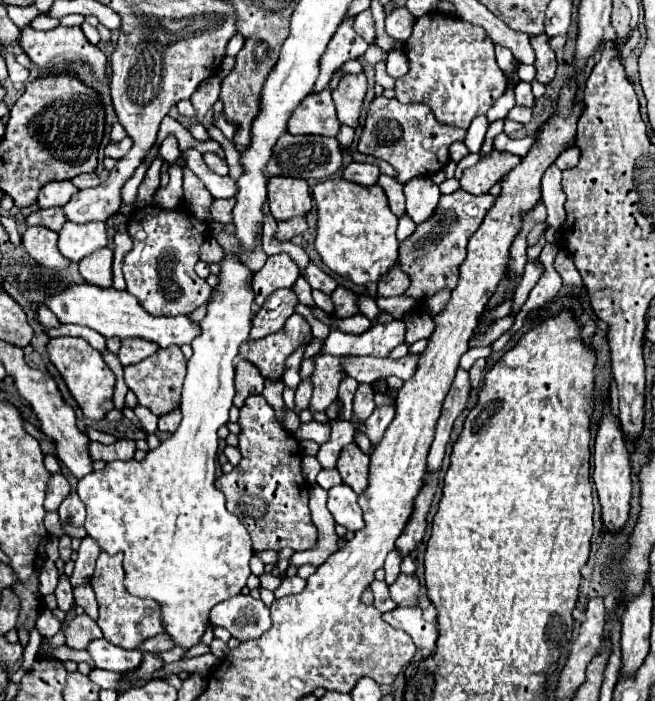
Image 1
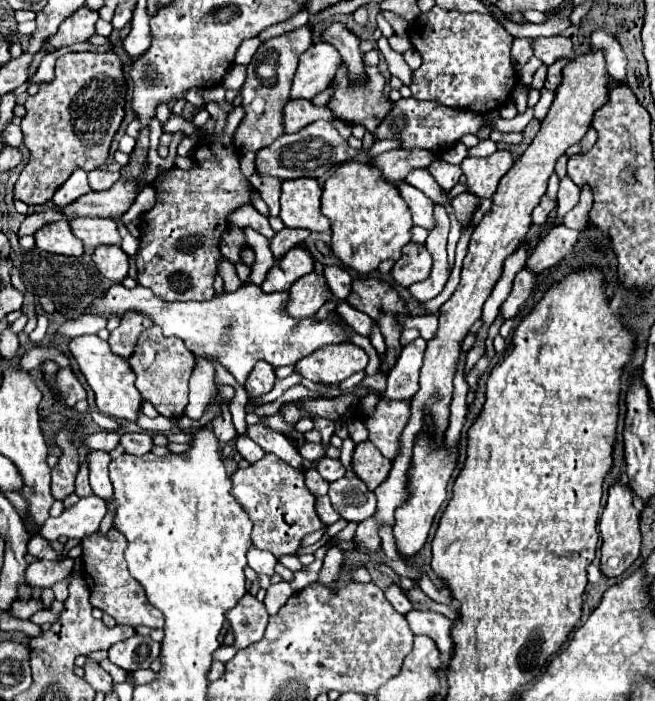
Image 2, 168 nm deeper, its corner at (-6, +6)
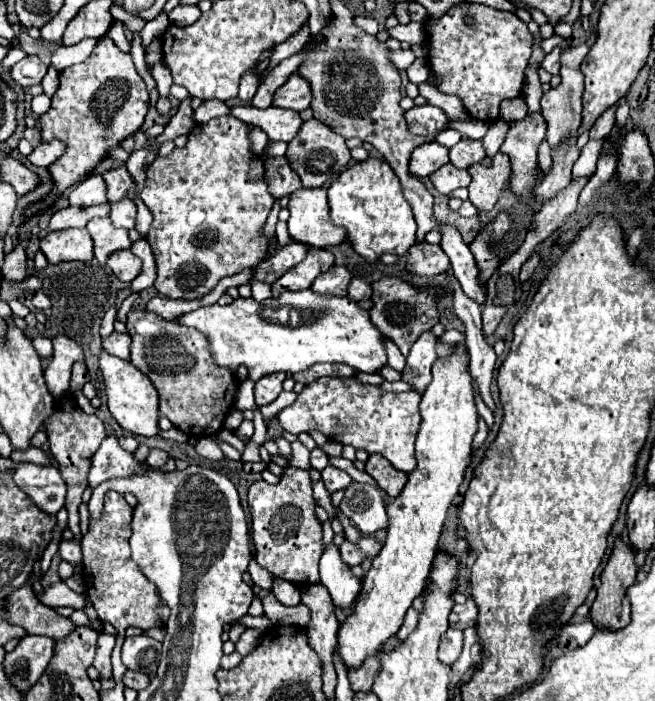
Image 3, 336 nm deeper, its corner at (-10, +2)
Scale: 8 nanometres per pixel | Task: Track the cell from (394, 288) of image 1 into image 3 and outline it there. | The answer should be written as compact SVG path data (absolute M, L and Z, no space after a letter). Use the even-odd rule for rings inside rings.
M421 242L411 246L409 256L407 256L407 270L417 276L437 276L449 270L449 260L447 254L439 248L439 244L429 244Z

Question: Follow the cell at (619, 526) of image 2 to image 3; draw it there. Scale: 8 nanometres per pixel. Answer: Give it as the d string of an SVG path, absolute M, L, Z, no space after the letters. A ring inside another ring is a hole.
M619 538L617 544L615 544L615 550L613 550L603 574L601 574L601 584L597 588L597 598L591 606L591 622L595 624L597 630L605 628L605 630L615 632L615 630L625 628L631 622L631 604L625 596L627 596L627 588L635 582L635 576L637 576L635 552L623 538Z

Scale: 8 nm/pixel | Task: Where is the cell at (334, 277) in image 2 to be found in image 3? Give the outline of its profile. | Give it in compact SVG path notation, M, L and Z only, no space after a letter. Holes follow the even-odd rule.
M353 278L349 284L349 298L351 300L363 300L363 298L371 298L371 284L361 280L361 278Z

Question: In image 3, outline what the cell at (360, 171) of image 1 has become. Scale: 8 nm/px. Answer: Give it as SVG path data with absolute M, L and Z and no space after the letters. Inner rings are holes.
M437 142L423 144L413 150L413 156L409 162L409 172L417 178L425 178L431 172L435 172L437 168L445 166L447 162L449 162L449 148L445 148Z

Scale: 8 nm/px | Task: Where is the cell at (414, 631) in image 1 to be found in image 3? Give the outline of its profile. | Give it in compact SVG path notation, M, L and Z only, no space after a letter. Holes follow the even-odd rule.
M449 628L449 640L443 638L443 646L439 646L439 660L445 664L453 664L463 648L463 632L457 628Z

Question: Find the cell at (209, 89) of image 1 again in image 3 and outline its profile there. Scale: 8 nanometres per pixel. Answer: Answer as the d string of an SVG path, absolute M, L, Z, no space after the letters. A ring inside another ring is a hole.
M219 116L195 126L183 148L175 148L169 156L159 156L149 166L147 182L139 196L153 214L153 224L145 238L153 248L159 270L157 292L175 300L197 300L213 290L221 278L239 274L269 258L271 242L263 234L263 226L273 206L273 196L267 190L263 172L263 160L253 152L247 124L233 116Z

